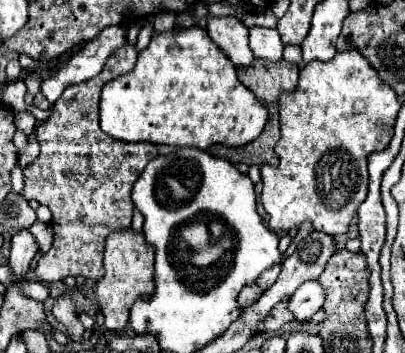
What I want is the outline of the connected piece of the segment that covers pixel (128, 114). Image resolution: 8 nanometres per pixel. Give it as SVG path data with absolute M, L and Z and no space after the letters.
M198 28L154 34L134 68L102 90L100 128L122 142L152 142L206 150L212 144L244 146L256 140L268 112L236 78L228 56Z

